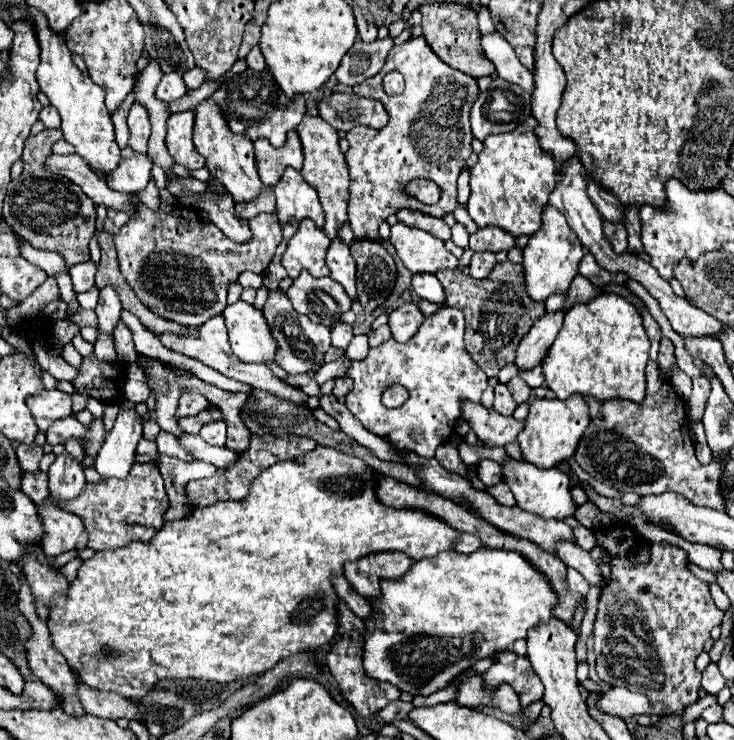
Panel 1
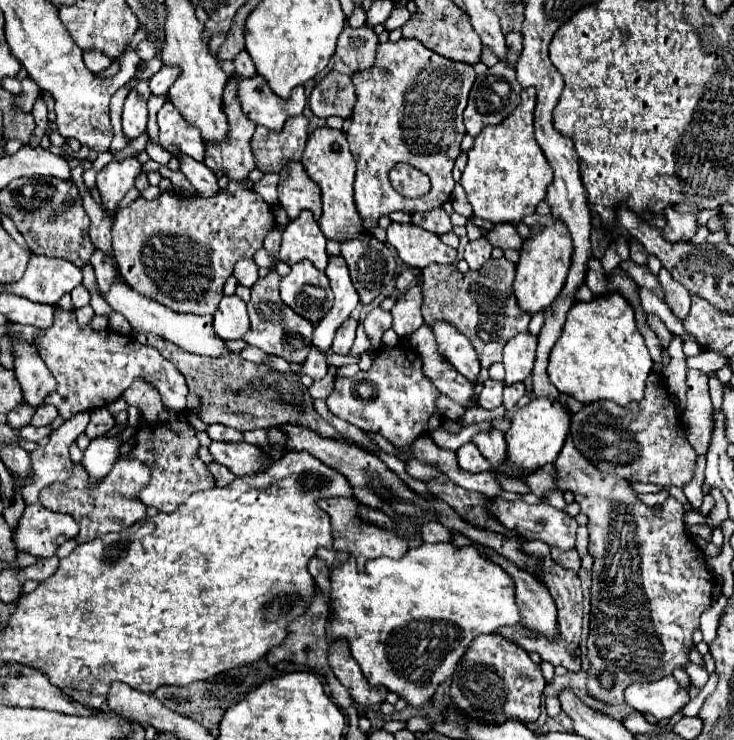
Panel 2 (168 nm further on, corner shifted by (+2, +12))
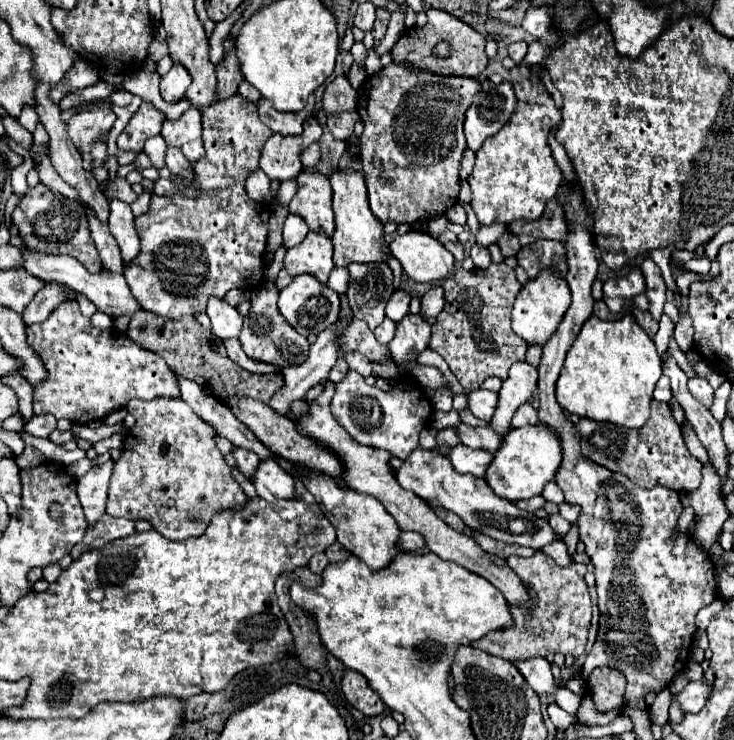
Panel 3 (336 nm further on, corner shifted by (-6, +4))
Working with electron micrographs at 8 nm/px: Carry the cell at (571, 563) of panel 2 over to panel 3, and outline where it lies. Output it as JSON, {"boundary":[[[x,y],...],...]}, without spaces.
{"boundary":[[[558,540],[558,542],[554,542],[554,544],[548,544],[548,546],[542,548],[542,550],[544,550],[548,556],[552,556],[558,566],[570,566],[570,564],[574,564],[574,558],[570,556],[570,552],[568,552],[568,548],[566,548],[566,544],[564,544],[562,540]]]}

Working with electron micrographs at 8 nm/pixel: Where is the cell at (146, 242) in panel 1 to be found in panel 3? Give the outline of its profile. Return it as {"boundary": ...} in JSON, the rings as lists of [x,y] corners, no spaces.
{"boundary":[[[234,94],[226,100],[216,100],[210,108],[206,108],[206,112],[202,112],[202,126],[206,158],[194,164],[194,172],[198,176],[196,188],[204,190],[204,194],[198,198],[166,198],[154,194],[150,202],[150,212],[136,218],[140,254],[124,266],[124,278],[136,300],[142,304],[142,308],[172,320],[180,320],[184,316],[194,318],[198,312],[206,312],[206,304],[212,296],[224,298],[224,294],[230,288],[256,290],[264,280],[264,250],[268,236],[270,206],[258,204],[252,198],[248,198],[244,182],[252,172],[260,168],[260,152],[272,132],[258,120],[256,104],[252,104],[240,94]]]}

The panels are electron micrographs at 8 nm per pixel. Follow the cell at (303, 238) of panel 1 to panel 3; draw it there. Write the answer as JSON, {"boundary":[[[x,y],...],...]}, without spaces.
{"boundary":[[[308,232],[308,236],[284,256],[284,268],[294,278],[300,274],[312,274],[322,284],[328,282],[328,276],[334,268],[332,262],[332,240],[324,232]]]}

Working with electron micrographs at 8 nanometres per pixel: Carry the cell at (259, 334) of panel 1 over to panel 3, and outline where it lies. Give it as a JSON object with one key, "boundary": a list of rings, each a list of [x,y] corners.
{"boundary":[[[210,300],[206,314],[210,316],[212,322],[212,332],[220,340],[228,338],[238,338],[244,326],[244,316],[238,312],[238,308],[226,304],[224,300]]]}

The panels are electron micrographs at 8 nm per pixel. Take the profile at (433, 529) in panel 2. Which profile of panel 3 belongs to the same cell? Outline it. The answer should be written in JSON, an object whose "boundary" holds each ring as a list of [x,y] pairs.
{"boundary":[[[402,532],[402,536],[400,536],[400,548],[404,552],[414,552],[414,550],[426,548],[426,540],[418,532]]]}

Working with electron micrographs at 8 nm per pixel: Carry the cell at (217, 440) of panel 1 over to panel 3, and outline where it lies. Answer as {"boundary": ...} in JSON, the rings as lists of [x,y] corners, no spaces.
{"boundary":[[[232,446],[232,456],[236,458],[236,466],[242,470],[244,476],[254,476],[254,464],[258,464],[258,456],[246,448],[240,446]]]}

